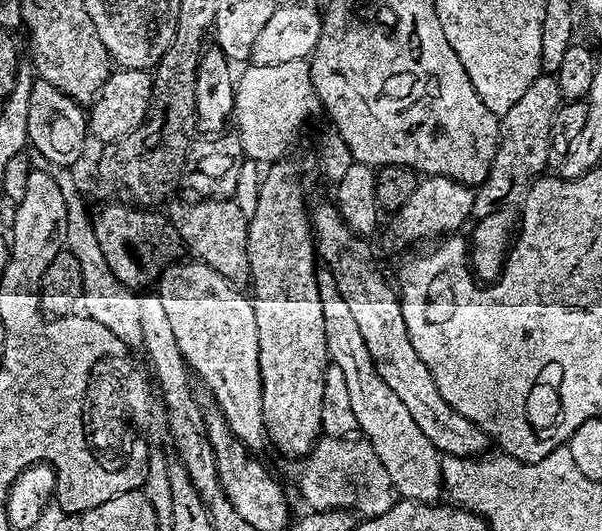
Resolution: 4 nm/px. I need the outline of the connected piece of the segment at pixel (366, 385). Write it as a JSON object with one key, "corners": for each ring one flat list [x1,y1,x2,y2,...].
{"corners":[[321,273,320,295,322,296,322,312,326,316,326,344,331,365,342,368,342,376,346,380,346,388,350,391,350,408,354,412,354,420,360,425,359,433,378,452,378,460,382,460,382,468,392,481,392,489,401,499,411,500,416,504,436,504,441,501,442,487,442,455,440,451,426,440,422,428,414,424,414,416,390,392,386,380,378,376,372,363,370,352,366,348,366,340,362,340,361,329,354,320,350,307,339,290,331,273]]}

